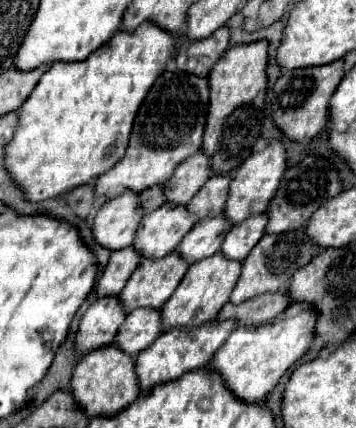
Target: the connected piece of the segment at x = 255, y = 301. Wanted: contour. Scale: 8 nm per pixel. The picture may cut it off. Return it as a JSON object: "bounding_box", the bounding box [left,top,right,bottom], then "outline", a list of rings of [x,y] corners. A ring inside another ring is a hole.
{"bounding_box":[217,290,291,326],"outline":[[[285,290],[277,292],[265,292],[255,298],[249,298],[241,304],[225,304],[219,312],[217,318],[227,320],[227,318],[237,318],[239,326],[243,324],[265,324],[279,316],[287,306],[291,304],[291,296]]]}

